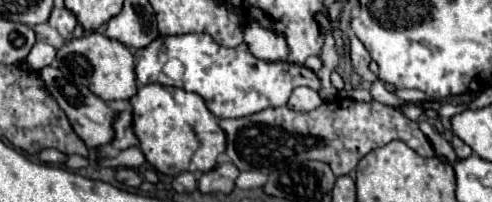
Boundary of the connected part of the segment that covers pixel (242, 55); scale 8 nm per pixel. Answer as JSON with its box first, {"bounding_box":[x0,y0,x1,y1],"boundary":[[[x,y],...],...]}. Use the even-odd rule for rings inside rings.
{"bounding_box":[135,34,321,118],"boundary":[[[183,34],[183,36],[161,36],[143,50],[135,50],[135,74],[141,84],[165,84],[177,86],[187,92],[197,92],[203,96],[205,104],[217,118],[241,118],[261,112],[269,106],[285,106],[291,92],[297,86],[309,86],[321,90],[321,82],[305,66],[287,62],[265,62],[257,60],[247,52],[247,46],[225,48],[211,40],[209,34]],[[179,58],[185,66],[181,80],[169,80],[163,74],[167,60]]]}

